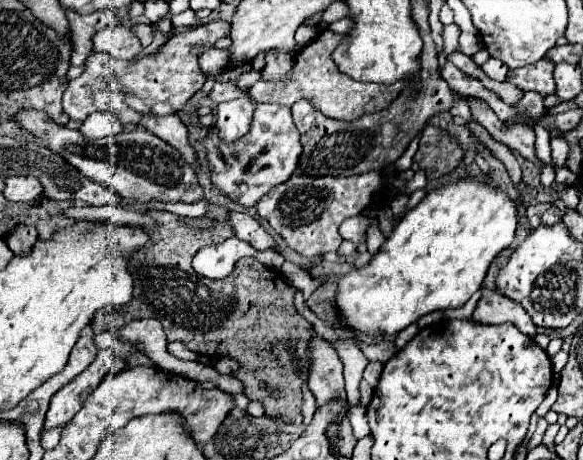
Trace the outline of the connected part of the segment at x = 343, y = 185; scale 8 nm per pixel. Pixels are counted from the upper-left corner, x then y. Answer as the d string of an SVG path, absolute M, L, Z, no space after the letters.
M373 172L373 174L361 174L361 176L353 176L353 178L305 178L305 176L293 176L287 182L283 182L281 186L275 186L273 190L269 190L269 194L265 194L265 198L261 198L261 202L257 204L257 212L261 218L265 218L269 222L269 226L285 240L285 244L303 254L305 258L315 258L319 254L327 254L327 252L337 252L337 248L341 246L343 238L339 236L339 224L349 218L349 216L357 216L363 212L363 208L367 208L369 204L375 204L375 200L381 200L381 174Z

